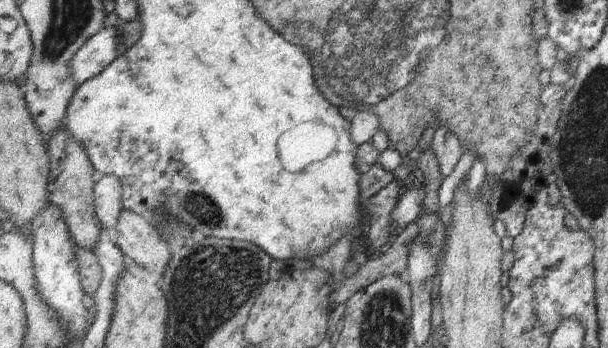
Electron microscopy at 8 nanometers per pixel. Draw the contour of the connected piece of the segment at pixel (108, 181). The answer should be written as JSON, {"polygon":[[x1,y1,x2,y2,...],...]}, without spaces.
{"polygon":[[112,175,100,177,96,186,96,210,103,226,116,229,125,210,121,178]]}

